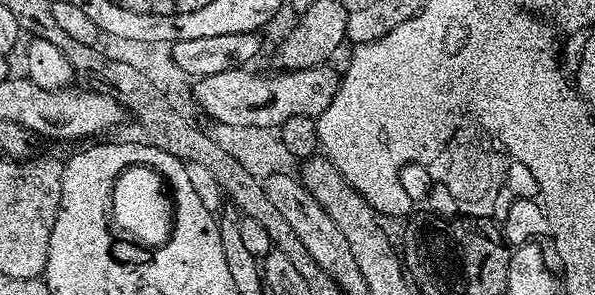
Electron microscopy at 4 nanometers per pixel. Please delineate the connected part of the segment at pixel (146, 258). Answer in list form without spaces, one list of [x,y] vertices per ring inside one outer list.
[[[128,162],[128,166],[120,166],[120,170],[112,174],[108,192],[110,190],[114,192],[120,226],[108,226],[104,222],[104,234],[108,234],[108,259],[128,270],[156,262],[160,250],[172,246],[176,226],[180,226],[180,206],[172,178],[168,178],[164,170],[152,166],[152,162]]]

